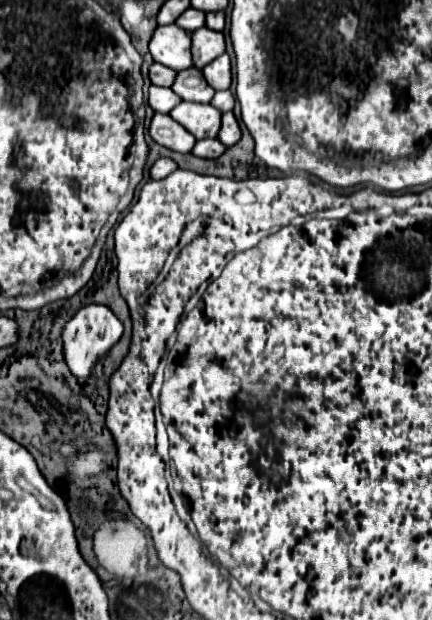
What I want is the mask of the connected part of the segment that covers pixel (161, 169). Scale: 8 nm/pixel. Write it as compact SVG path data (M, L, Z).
M158 158L158 160L154 162L154 166L150 168L150 178L162 180L162 178L166 178L168 174L172 174L176 168L178 168L178 164L176 164L174 160L170 160L170 158Z

